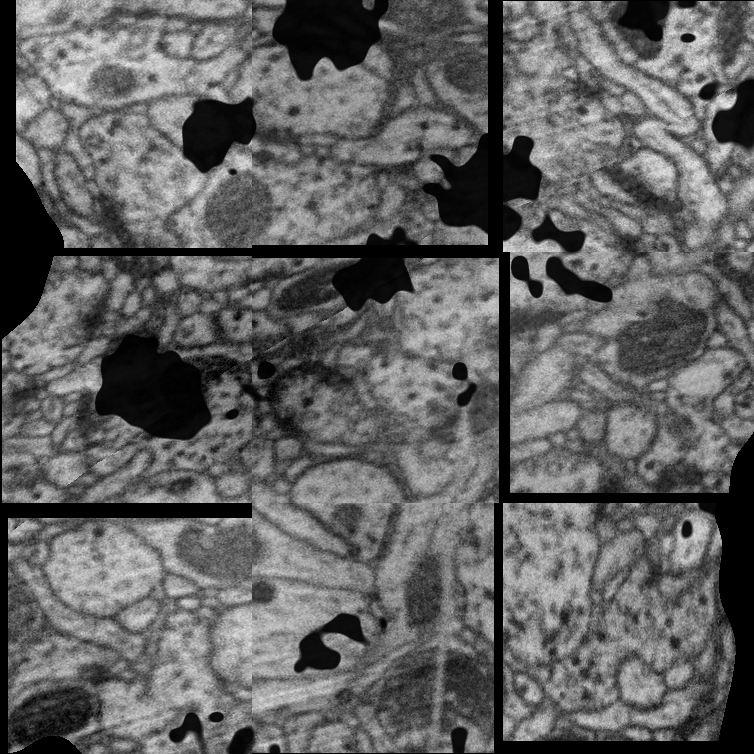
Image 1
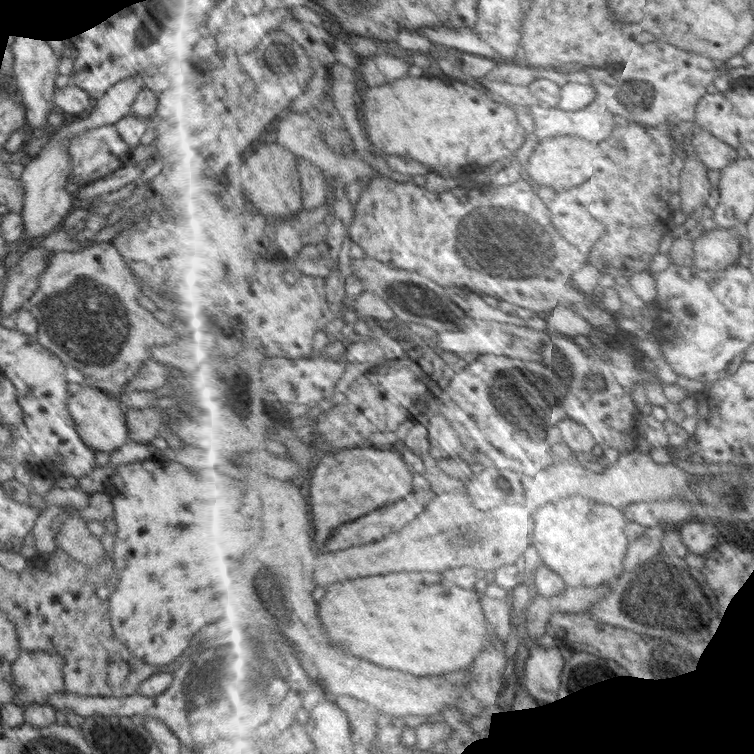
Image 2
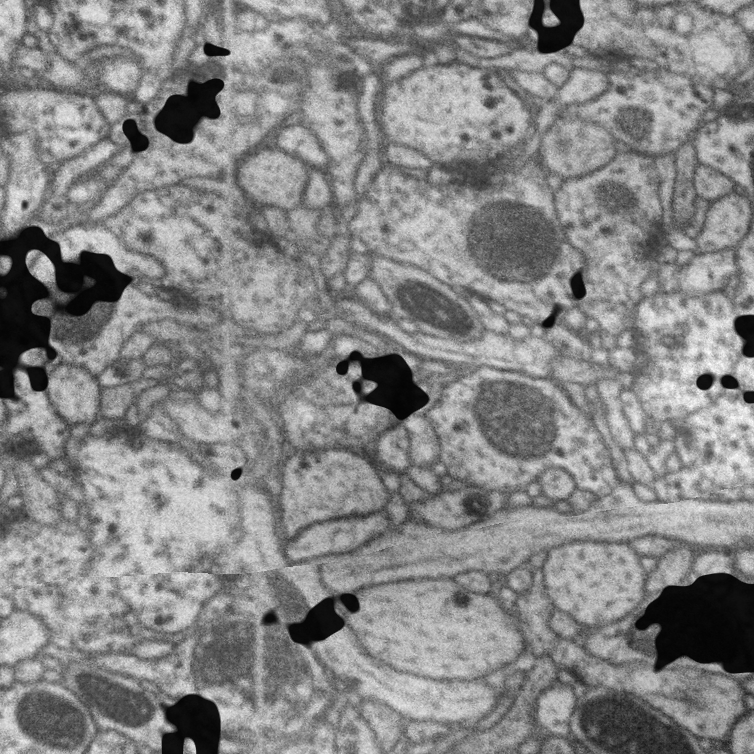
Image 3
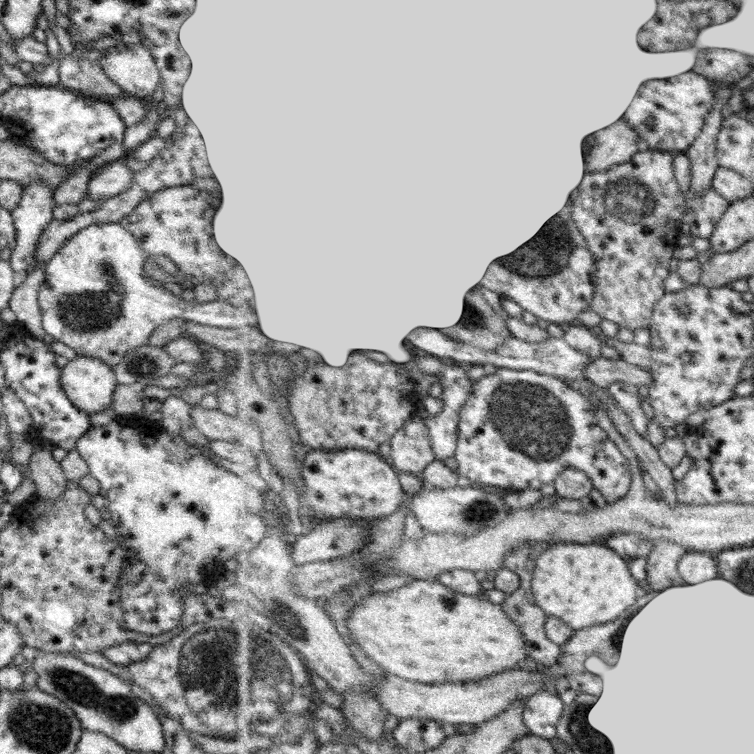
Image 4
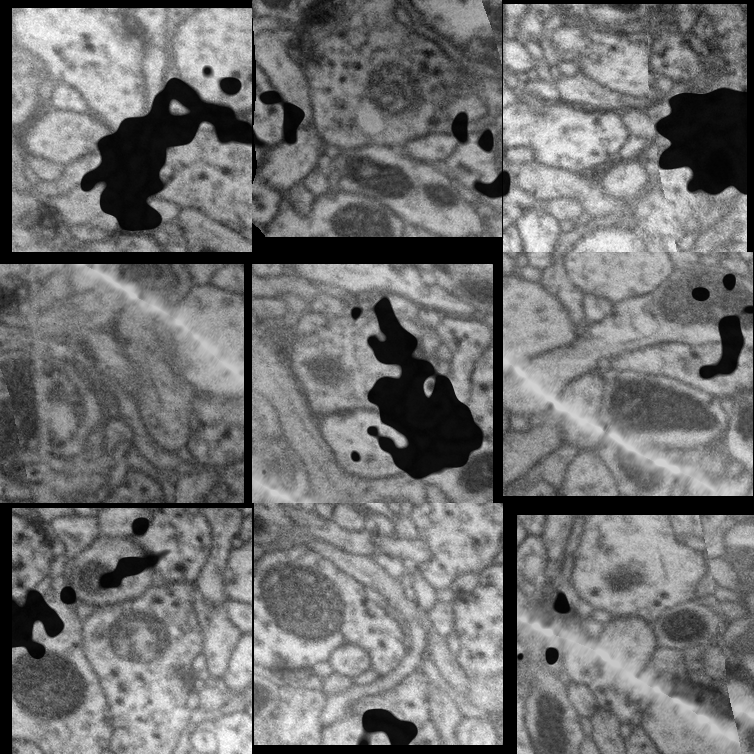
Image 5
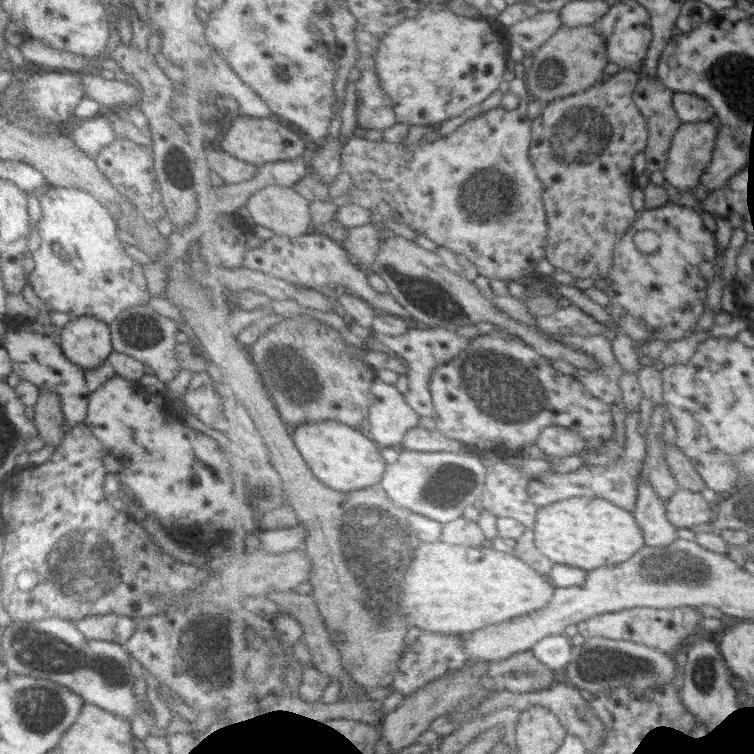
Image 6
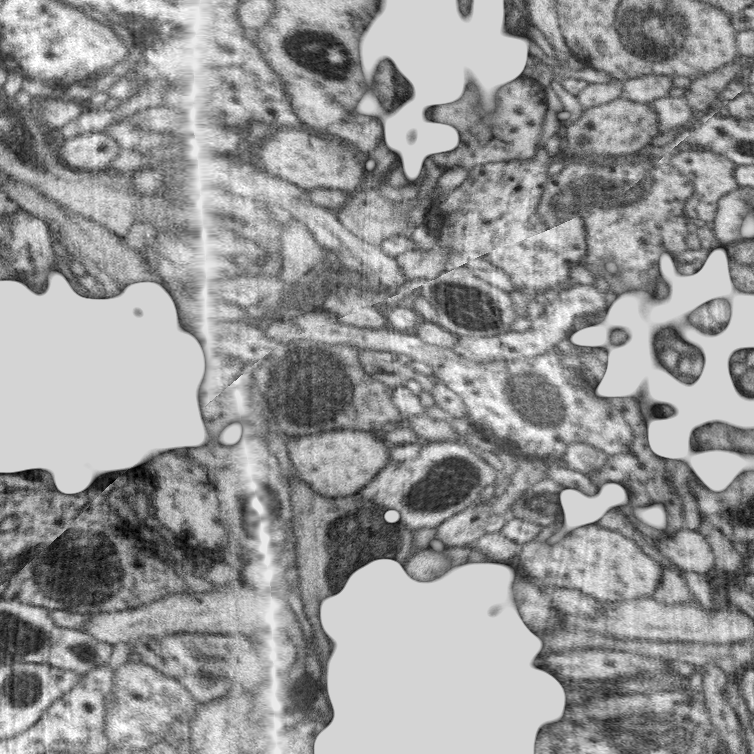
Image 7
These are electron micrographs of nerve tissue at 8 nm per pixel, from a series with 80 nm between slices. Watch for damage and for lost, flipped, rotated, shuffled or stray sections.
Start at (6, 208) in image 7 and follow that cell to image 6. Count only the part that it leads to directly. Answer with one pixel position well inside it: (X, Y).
(25, 178)

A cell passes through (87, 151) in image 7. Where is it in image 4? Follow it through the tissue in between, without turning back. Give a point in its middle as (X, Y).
(116, 177)

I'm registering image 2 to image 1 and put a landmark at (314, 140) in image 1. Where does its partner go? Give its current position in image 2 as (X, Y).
(417, 171)

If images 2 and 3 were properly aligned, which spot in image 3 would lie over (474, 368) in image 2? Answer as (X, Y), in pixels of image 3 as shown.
(466, 379)

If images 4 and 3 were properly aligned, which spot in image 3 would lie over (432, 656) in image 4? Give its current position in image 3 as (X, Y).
(447, 654)

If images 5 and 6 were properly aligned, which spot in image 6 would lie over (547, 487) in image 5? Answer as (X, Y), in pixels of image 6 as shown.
(498, 732)

